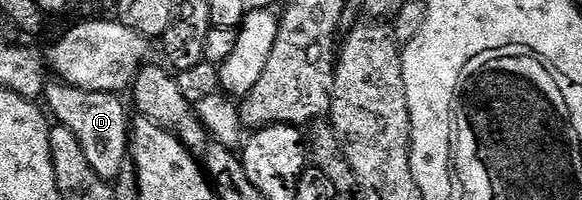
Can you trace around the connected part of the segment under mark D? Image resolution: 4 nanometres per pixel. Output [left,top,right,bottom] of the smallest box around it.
[44,83,130,182]

